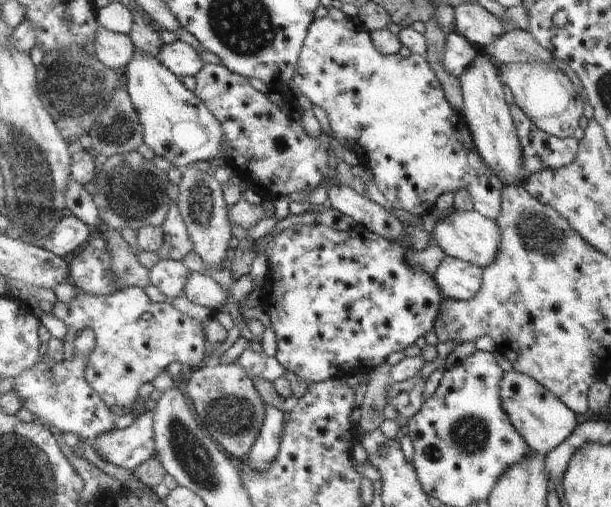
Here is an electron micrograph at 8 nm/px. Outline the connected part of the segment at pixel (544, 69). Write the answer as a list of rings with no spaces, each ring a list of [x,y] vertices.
[[[501,63],[498,68],[502,82],[513,92],[516,106],[540,130],[561,139],[573,136],[583,115],[582,99],[556,63]]]

